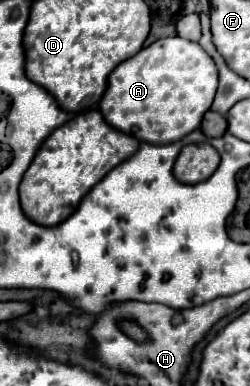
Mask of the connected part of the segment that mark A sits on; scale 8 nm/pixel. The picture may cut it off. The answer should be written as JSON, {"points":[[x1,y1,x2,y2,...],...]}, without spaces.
{"points":[[180,36,162,38,124,60,108,76,108,88,100,100,100,112,110,126,148,144,172,144,196,130,204,112,212,106,218,88,214,60,196,42]]}

